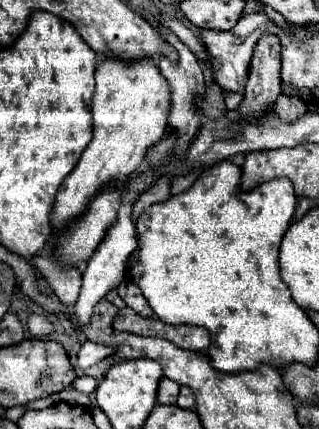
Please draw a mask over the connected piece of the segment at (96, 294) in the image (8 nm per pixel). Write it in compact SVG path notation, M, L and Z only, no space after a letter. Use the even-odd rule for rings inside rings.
M149 174L141 176L139 180L131 182L131 188L123 200L123 206L119 210L119 218L117 218L117 224L109 228L107 236L103 238L103 242L99 244L99 248L95 250L95 254L91 256L91 262L87 262L87 268L83 272L83 286L81 286L81 294L79 294L79 300L73 308L73 314L77 318L77 322L81 324L87 324L89 322L89 316L93 312L93 306L105 298L105 294L111 290L111 288L117 288L119 282L125 278L125 262L129 258L129 254L137 248L137 238L135 238L135 226L133 226L133 220L131 220L131 212L133 212L133 200L135 200L135 194L139 190L143 190L153 178L149 178Z

